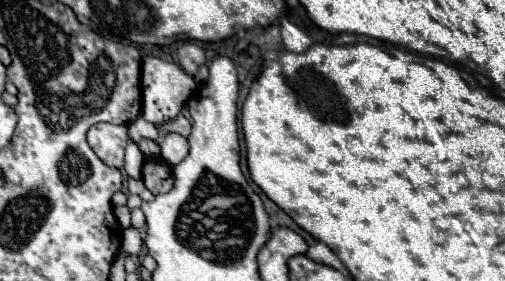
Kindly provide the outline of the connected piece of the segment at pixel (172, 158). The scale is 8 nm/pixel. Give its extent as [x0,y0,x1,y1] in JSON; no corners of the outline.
[160,133,188,167]

